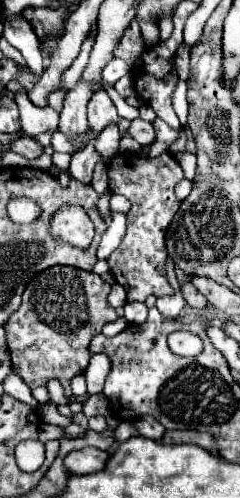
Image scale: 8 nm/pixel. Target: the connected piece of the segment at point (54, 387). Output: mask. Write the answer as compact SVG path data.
M51 380L51 382L47 382L47 388L49 388L49 394L51 394L53 404L67 404L67 398L63 396L63 388L59 386L59 382Z

